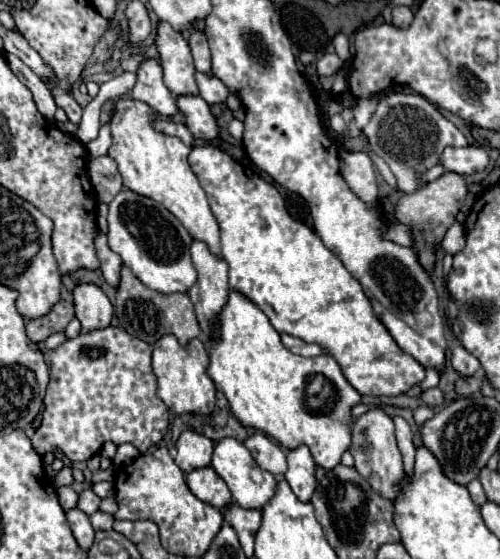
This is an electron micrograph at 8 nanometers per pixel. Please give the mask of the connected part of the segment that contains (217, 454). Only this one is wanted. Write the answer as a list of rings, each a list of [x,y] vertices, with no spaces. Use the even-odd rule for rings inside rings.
[[[224,437],[214,443],[212,467],[224,479],[232,497],[242,507],[262,509],[276,491],[276,481],[258,485],[250,479],[250,469],[256,467],[256,461],[252,459],[250,451],[232,437]]]

